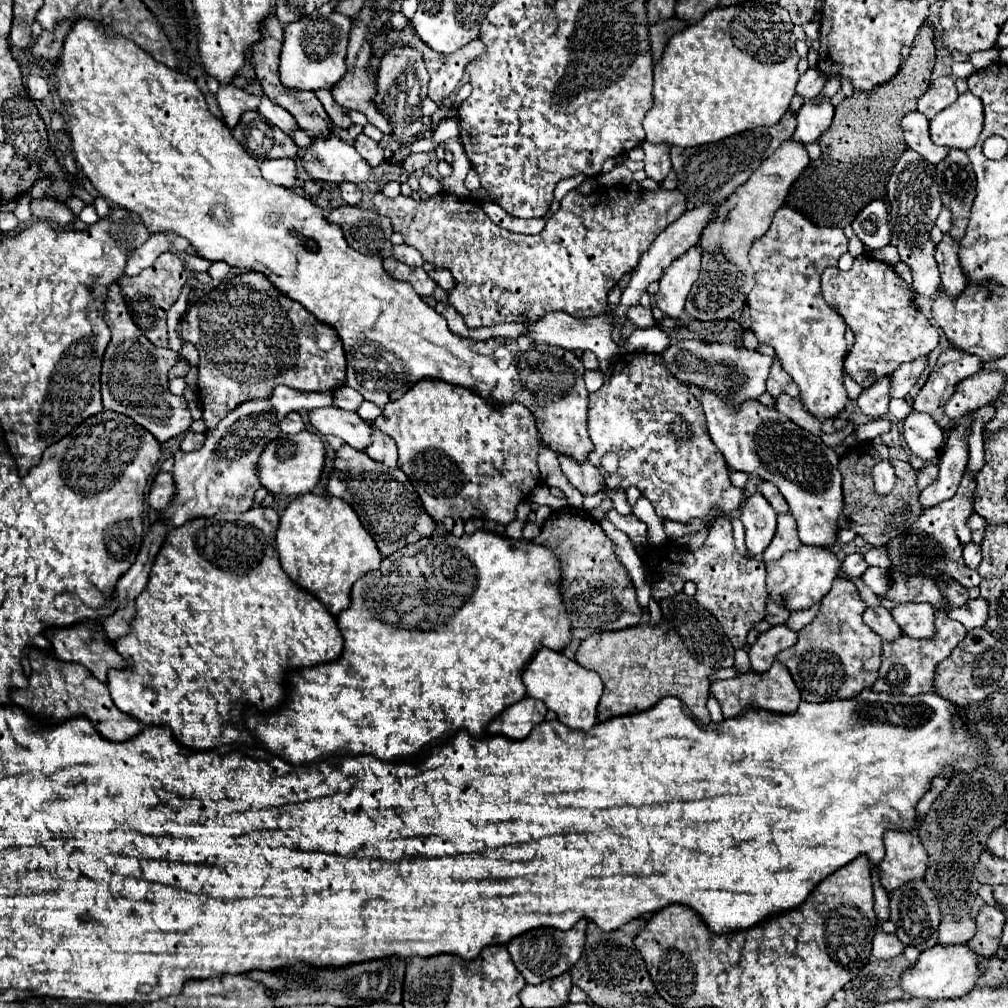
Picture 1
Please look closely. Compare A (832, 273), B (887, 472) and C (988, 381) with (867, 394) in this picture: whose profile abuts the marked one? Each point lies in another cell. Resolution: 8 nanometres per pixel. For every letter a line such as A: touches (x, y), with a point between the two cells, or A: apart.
A: touches (875, 380)
B: apart
C: apart

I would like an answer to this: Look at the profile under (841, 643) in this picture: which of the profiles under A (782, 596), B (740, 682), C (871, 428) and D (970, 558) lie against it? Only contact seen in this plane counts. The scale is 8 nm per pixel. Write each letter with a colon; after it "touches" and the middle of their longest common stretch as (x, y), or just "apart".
A: touches (829, 590)
B: touches (791, 677)
C: apart
D: apart

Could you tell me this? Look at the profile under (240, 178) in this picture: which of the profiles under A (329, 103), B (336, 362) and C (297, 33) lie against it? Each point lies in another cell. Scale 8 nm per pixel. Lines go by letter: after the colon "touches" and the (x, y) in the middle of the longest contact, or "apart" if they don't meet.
A: apart
B: touches (308, 312)
C: apart

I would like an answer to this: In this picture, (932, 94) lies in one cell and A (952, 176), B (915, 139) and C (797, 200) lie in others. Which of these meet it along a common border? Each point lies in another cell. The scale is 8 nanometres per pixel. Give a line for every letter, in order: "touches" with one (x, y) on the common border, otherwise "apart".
A: apart
B: touches (923, 114)
C: touches (921, 96)

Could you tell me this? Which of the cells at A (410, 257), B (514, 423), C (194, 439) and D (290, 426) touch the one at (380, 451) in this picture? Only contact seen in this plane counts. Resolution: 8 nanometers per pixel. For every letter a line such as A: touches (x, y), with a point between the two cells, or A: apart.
A: apart
B: touches (393, 441)
C: apart
D: apart

